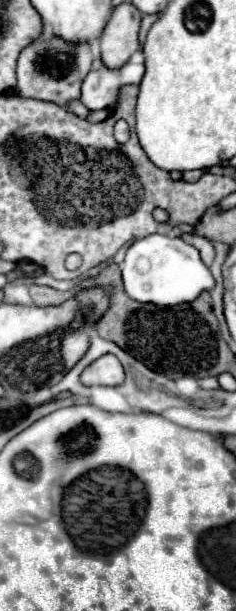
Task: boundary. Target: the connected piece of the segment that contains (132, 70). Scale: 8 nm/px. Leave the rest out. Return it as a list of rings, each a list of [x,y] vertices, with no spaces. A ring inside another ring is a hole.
[[[128,61],[120,69],[100,67],[96,71],[90,71],[84,79],[80,101],[90,111],[100,111],[100,109],[112,111],[120,99],[120,89],[128,83],[138,85],[142,75],[144,75],[144,65],[132,61]]]

